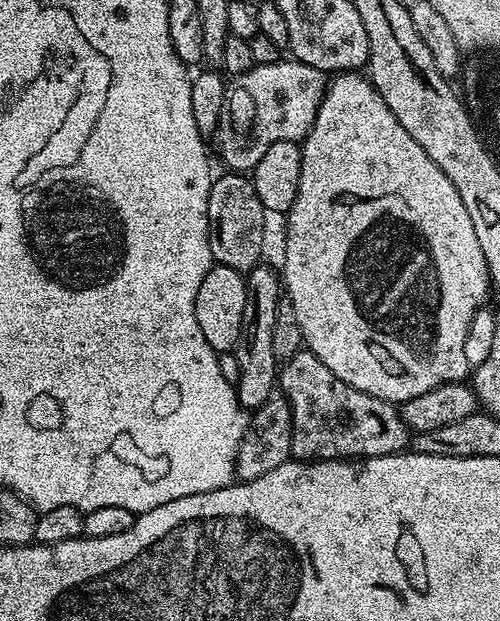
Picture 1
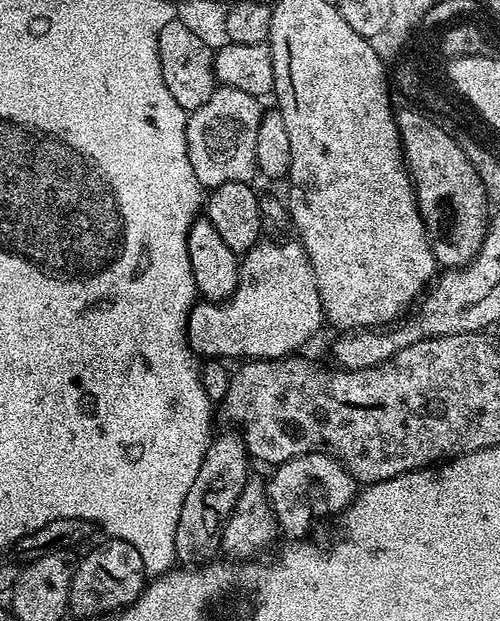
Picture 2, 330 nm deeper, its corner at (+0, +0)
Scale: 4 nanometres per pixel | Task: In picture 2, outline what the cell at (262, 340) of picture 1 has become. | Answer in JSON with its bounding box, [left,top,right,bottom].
[176,431,250,565]

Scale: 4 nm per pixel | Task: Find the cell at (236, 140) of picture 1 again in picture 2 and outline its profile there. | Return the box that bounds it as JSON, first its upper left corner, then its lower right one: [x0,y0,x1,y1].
[186,87,262,190]

